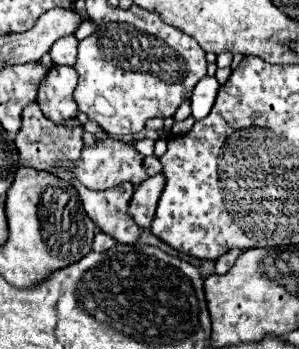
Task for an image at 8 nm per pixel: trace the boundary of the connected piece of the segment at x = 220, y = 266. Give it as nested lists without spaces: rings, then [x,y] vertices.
[[[237,248],[229,250],[227,254],[223,254],[223,256],[215,262],[215,272],[217,272],[217,274],[225,274],[227,270],[231,270],[233,264],[235,264],[235,260],[239,258],[239,254],[241,254],[241,250],[237,250]]]

